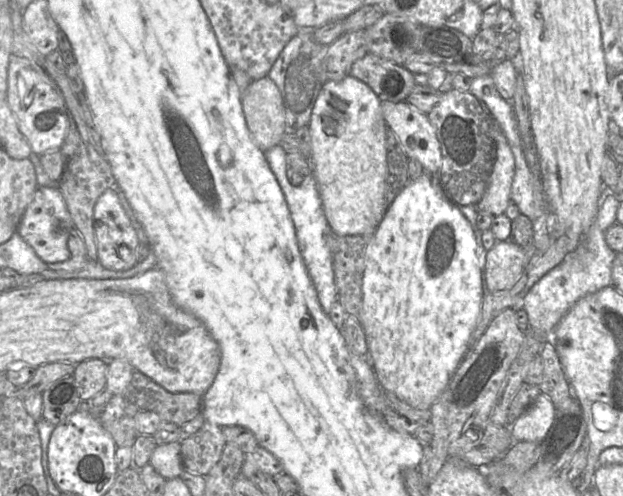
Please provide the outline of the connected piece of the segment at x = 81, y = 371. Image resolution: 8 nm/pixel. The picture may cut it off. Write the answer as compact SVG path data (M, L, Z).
M88 359L75 365L74 379L82 401L89 401L106 387L107 364L102 359Z

